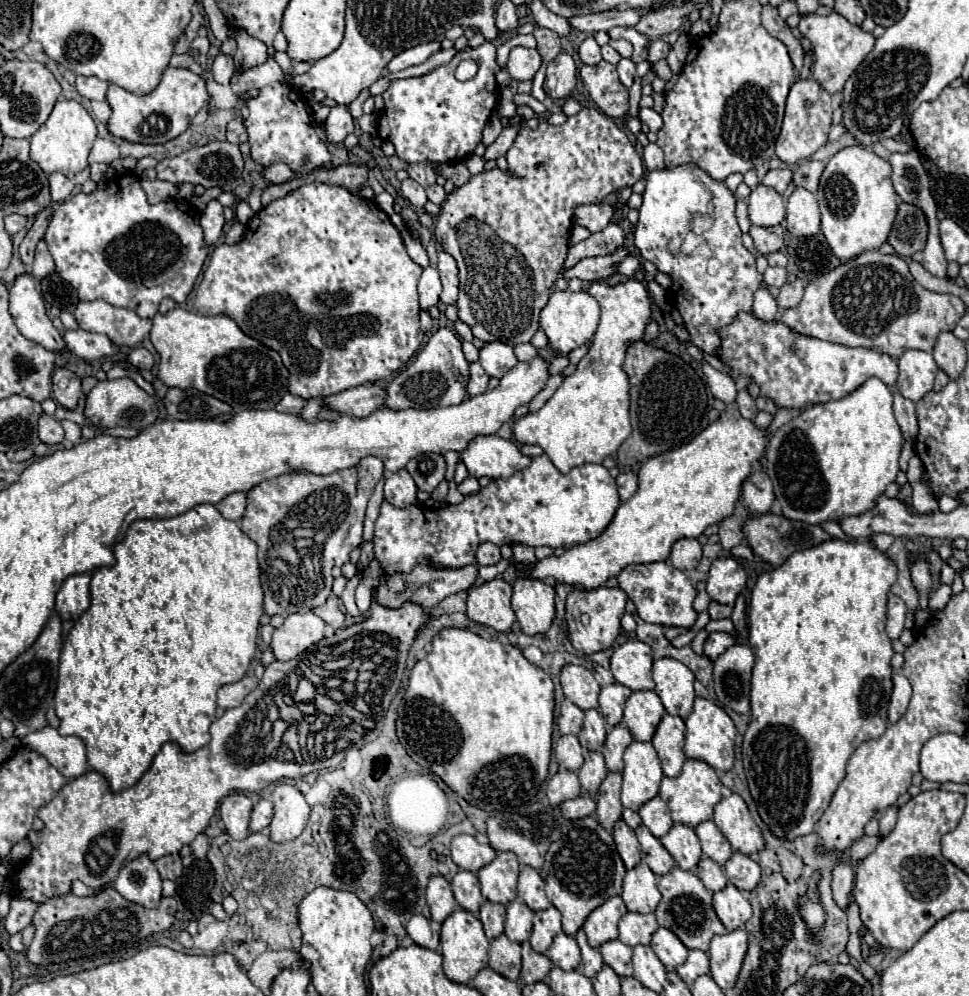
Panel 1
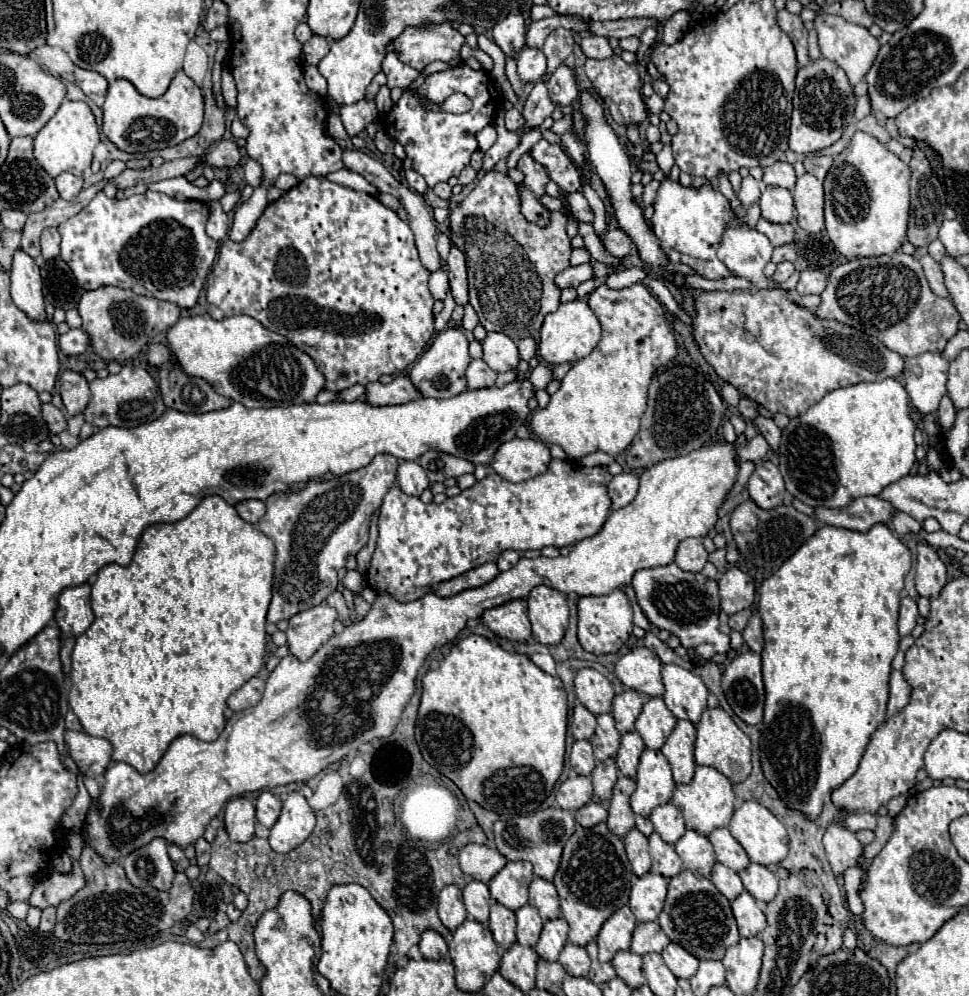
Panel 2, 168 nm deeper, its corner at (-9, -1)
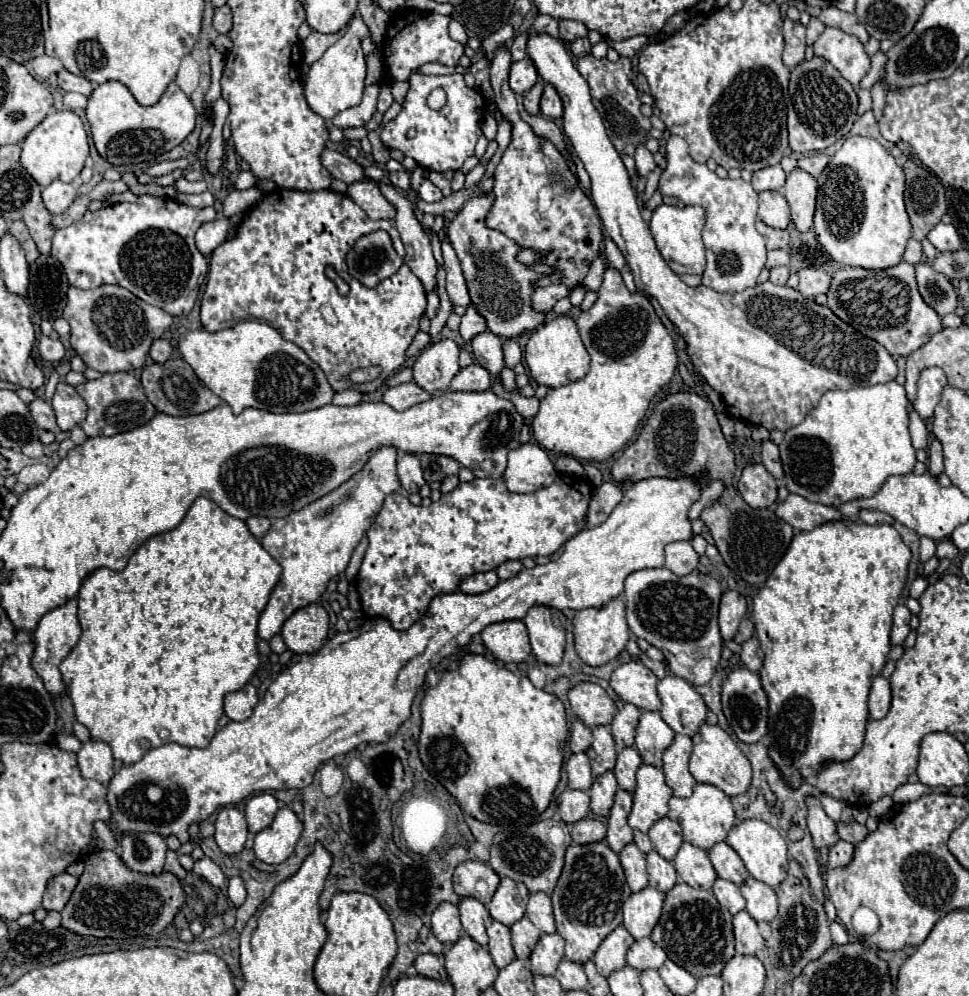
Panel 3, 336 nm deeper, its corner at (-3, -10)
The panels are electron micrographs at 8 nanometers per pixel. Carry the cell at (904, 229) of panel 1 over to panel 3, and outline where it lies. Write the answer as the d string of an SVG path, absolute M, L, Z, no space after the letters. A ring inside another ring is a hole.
M907 160L903 170L907 174L904 201L913 224L913 238L923 240L947 212L945 188L933 172L917 166L913 160Z

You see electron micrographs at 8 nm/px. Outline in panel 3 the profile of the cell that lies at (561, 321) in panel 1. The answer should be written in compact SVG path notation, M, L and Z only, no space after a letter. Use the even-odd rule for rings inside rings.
M557 316L545 324L541 324L529 338L525 346L525 362L531 378L537 384L559 388L569 382L581 380L589 372L589 354L579 338L577 326L569 316Z

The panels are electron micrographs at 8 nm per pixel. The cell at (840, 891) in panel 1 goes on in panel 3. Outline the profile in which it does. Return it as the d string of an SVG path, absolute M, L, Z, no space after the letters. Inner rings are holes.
M807 794L803 800L807 806L807 826L809 826L809 832L813 836L815 846L829 848L835 842L839 842L839 836L835 832L835 822L823 812L821 802L811 794Z

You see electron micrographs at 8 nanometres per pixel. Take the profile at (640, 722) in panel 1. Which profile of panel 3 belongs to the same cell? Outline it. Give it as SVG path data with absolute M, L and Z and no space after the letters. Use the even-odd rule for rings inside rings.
M643 712L639 726L637 726L637 736L635 736L635 746L643 758L645 764L651 766L661 766L661 756L665 748L673 742L675 732L663 722L659 712Z

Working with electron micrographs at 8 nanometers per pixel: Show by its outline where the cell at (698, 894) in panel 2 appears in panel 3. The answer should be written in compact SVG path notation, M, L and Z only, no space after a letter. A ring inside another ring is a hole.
M677 882L665 898L663 914L655 930L651 932L651 940L665 950L669 960L677 966L685 968L695 978L701 976L719 976L723 966L733 958L733 916L727 908L721 908L717 898L699 888L691 888L685 882Z

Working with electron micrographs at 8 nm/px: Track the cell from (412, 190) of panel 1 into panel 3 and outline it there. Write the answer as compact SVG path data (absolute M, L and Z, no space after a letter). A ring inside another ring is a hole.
M399 170L399 172L389 172L389 182L395 186L395 188L403 188L403 190L409 190L411 182L409 182L409 174L405 170Z

